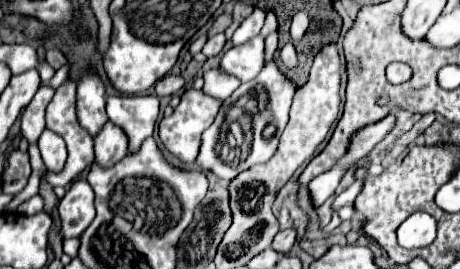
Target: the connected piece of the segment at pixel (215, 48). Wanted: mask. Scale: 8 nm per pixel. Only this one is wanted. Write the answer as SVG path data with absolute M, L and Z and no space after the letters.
M217 33L217 35L213 35L211 39L207 39L207 43L205 43L205 47L203 47L203 55L205 57L215 57L215 55L219 55L221 51L223 51L223 47L225 47L225 35L223 33Z

